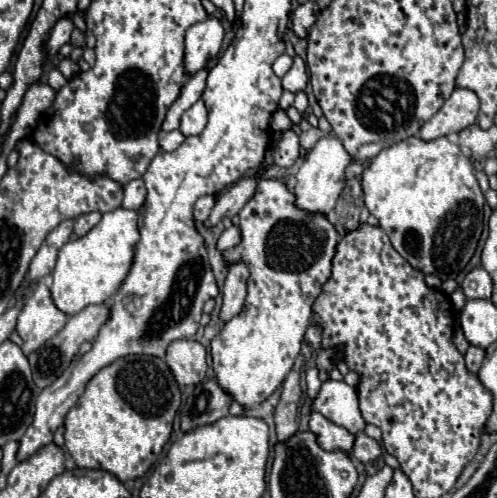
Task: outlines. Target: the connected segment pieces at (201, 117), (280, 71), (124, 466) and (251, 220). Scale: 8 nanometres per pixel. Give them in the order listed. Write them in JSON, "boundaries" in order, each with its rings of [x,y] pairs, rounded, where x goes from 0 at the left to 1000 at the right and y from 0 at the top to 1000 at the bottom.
{"boundaries":[[[[398,201],[390,213],[382,213],[366,237],[362,237],[362,265],[370,273],[390,273],[390,269],[402,269],[410,261],[419,245],[419,229],[414,229],[414,213],[406,201]]],[[[567,108],[567,112],[559,112],[555,116],[555,124],[551,124],[551,145],[555,145],[555,153],[571,153],[575,145],[579,145],[579,137],[588,133],[588,116],[579,112],[579,108]]],[[[249,715],[205,739],[173,775],[157,811],[133,835],[133,904],[161,940],[201,940],[229,952],[241,968],[290,956],[314,928],[330,892],[342,884],[350,835],[362,819],[362,779],[338,731],[310,715]]],[[[527,357],[527,361],[519,361],[519,373],[515,373],[511,394],[491,410],[491,418],[483,422],[479,434],[483,434],[479,458],[483,458],[483,466],[487,466],[487,482],[483,482],[479,494],[459,498],[459,502],[451,506],[451,526],[455,526],[455,530],[479,530],[479,526],[487,526],[487,530],[499,534],[499,542],[503,542],[499,570],[495,570],[499,594],[495,594],[495,610],[491,610],[487,627],[483,627],[479,635],[471,635],[463,647],[455,647],[451,659],[447,659],[447,667],[427,683],[427,739],[431,739],[431,751],[435,751],[439,771],[443,771],[455,787],[463,787],[475,807],[483,807],[491,819],[503,819],[503,815],[511,815],[511,811],[531,807],[531,803],[567,771],[567,763],[575,759],[575,751],[588,743],[592,723],[596,723],[596,715],[604,711],[604,691],[608,691],[612,667],[616,667],[616,659],[628,651],[628,610],[632,610],[636,594],[644,594],[648,570],[652,570],[652,566],[660,562],[660,554],[668,550],[668,514],[676,510],[680,466],[676,466],[676,458],[664,450],[664,442],[660,442],[652,430],[612,426],[608,418],[596,418],[596,394],[588,394],[588,382],[575,373],[571,361],[555,361],[555,357]]]]}

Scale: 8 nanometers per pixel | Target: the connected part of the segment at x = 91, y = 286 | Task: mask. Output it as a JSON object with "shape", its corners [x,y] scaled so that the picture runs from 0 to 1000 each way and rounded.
{"shape":[[[241,414],[225,426],[213,426],[173,474],[133,486],[117,506],[113,538],[105,550],[109,566],[101,574],[101,586],[109,610],[129,631],[145,635],[169,622],[177,610],[205,610],[221,594],[229,594],[266,538],[278,482],[278,426]]]}

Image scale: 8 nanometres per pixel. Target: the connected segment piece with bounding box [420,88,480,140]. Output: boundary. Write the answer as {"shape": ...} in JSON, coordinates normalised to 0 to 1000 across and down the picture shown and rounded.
{"shape":[[[913,177],[909,193],[893,205],[893,213],[849,249],[845,277],[877,281],[885,273],[901,273],[909,265],[930,265],[934,257],[958,245],[966,217],[966,201],[950,181]]]}

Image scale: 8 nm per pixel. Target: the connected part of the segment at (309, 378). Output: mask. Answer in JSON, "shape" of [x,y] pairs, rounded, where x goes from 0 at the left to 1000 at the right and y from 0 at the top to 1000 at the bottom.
{"shape":[[[624,739],[616,747],[616,767],[620,767],[620,799],[632,803],[636,799],[636,787],[644,787],[644,759],[640,759],[640,743],[636,739]]]}

